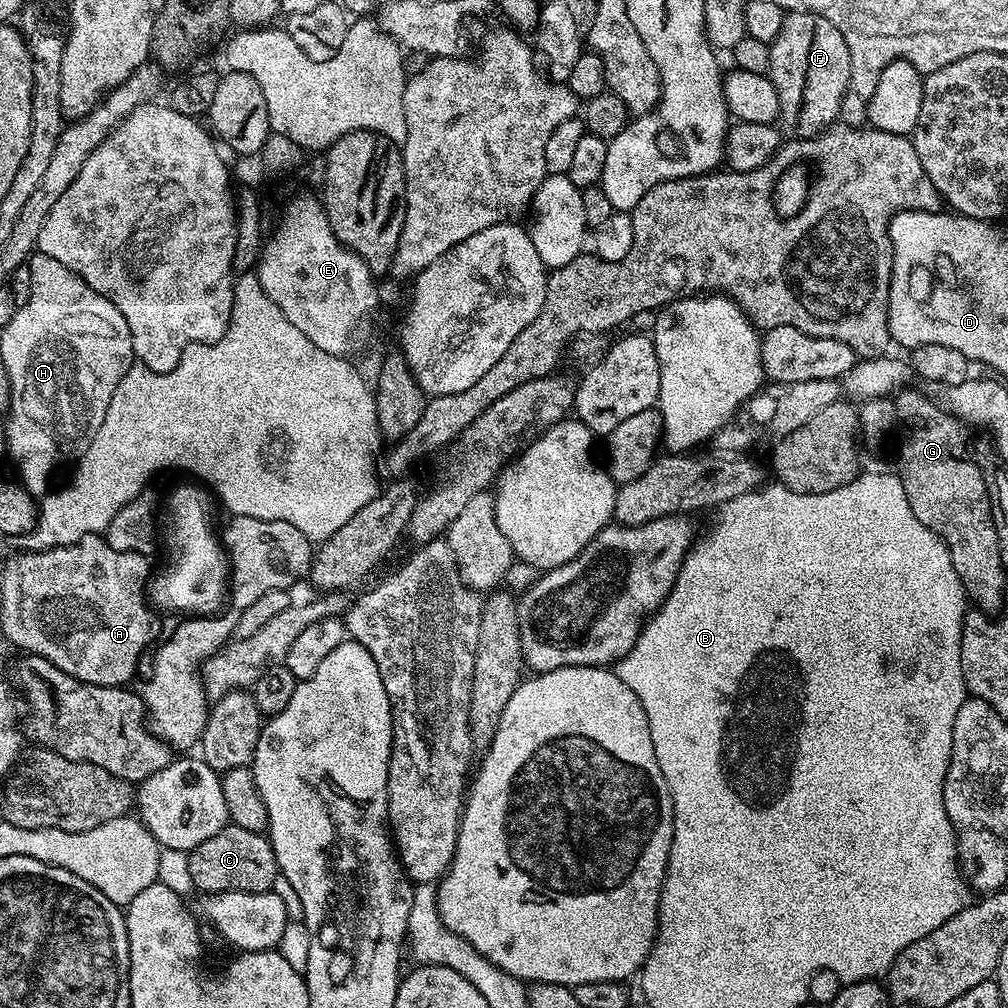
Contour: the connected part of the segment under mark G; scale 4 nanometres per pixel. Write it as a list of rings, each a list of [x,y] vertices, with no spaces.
[[[905,386],[895,393],[896,418],[902,422],[900,436],[900,468],[898,475],[902,482],[902,490],[906,490],[906,502],[910,502],[910,510],[914,510],[914,518],[922,522],[940,537],[940,541],[950,550],[950,558],[954,562],[954,570],[962,582],[967,599],[972,600],[977,609],[989,614],[999,613],[1006,603],[1004,596],[1004,575],[1006,569],[999,556],[998,533],[994,526],[990,498],[987,496],[986,478],[983,467],[972,461],[968,453],[968,440],[964,437],[965,425],[958,417],[952,416],[942,409],[928,395],[913,386]]]

